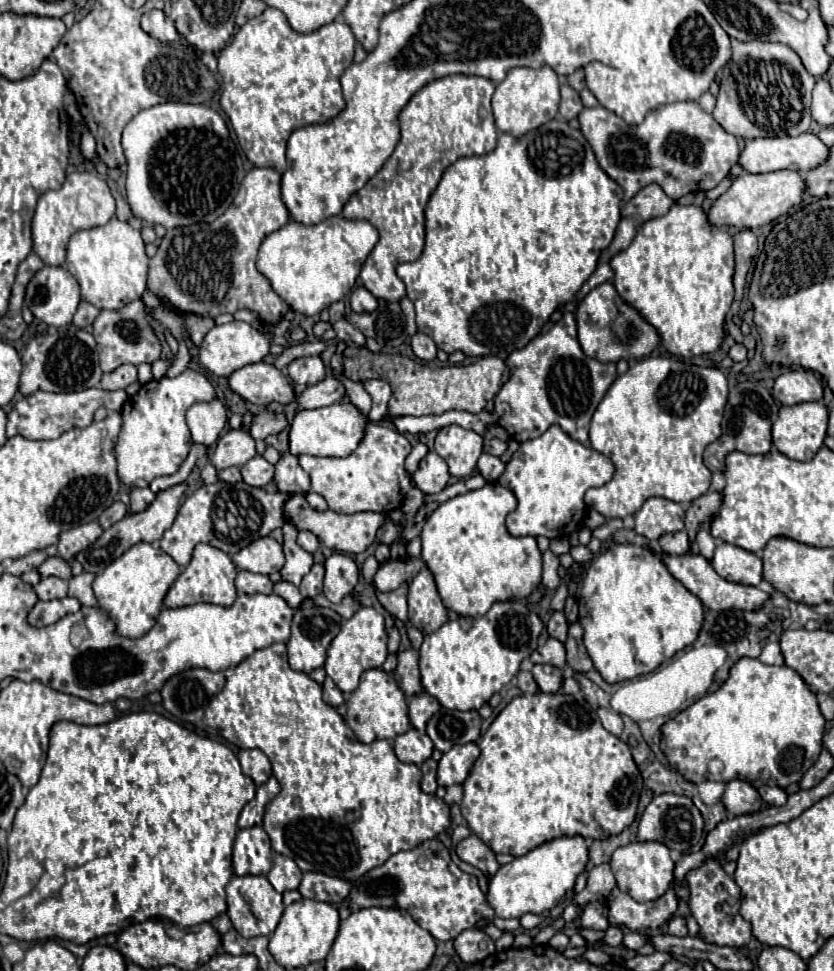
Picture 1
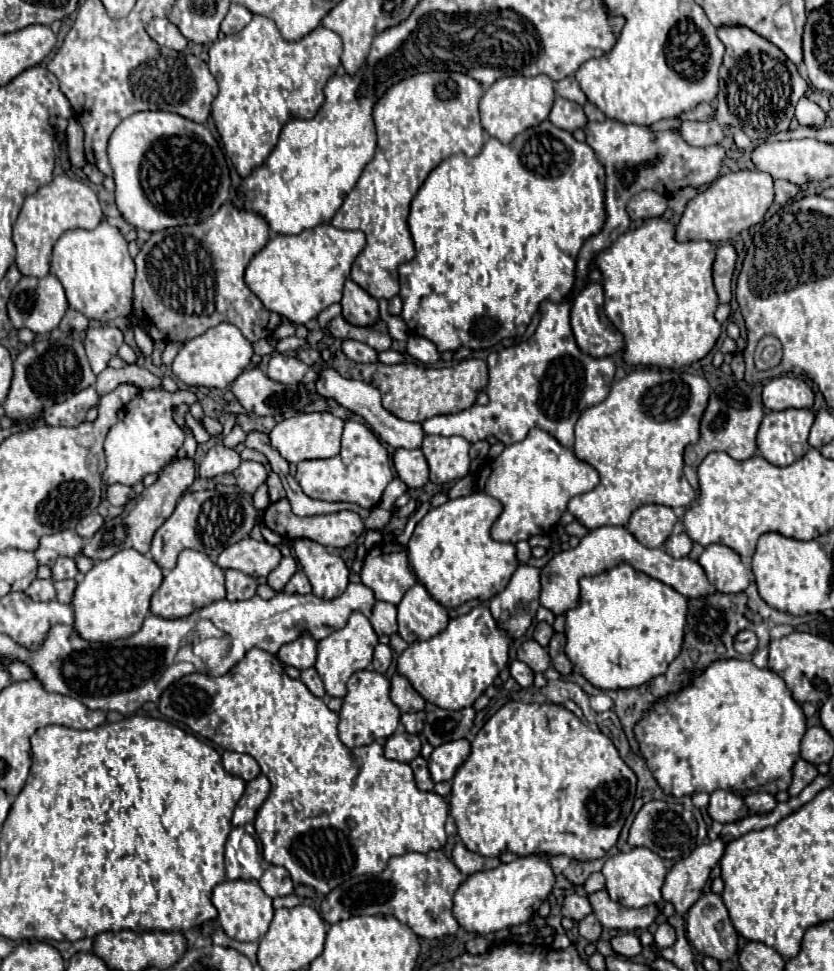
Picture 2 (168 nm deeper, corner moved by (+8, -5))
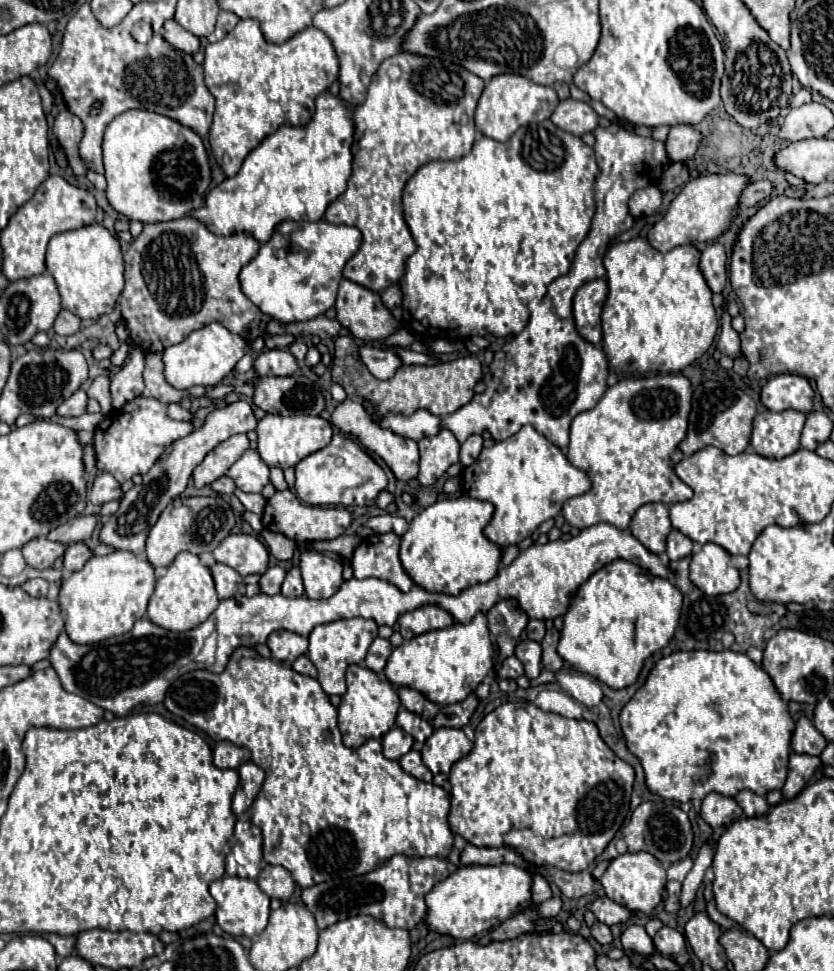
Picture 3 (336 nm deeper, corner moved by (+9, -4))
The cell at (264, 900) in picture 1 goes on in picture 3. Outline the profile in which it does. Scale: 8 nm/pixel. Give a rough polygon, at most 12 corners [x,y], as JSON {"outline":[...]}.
{"outline":[[254,880],[210,884],[216,922],[232,936],[266,928],[270,898]]}

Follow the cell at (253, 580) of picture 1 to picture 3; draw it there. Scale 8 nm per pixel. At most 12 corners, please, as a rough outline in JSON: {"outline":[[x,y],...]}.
{"outline":[[214,564],[212,576],[220,600],[236,596],[244,578],[226,564]]}

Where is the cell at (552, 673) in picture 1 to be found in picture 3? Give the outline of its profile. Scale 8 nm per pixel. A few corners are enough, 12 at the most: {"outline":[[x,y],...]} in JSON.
{"outline":[[516,656],[502,662],[500,678],[524,676],[524,666]]}

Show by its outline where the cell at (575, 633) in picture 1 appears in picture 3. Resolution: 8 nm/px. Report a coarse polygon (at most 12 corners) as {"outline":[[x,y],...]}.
{"outline":[[548,630],[542,640],[542,664],[552,672],[564,660],[556,652],[560,632]]}

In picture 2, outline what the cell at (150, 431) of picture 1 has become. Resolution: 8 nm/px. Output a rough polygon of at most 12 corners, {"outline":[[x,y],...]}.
{"outline":[[189,389],[139,391],[105,437],[103,481],[135,485],[185,441]]}

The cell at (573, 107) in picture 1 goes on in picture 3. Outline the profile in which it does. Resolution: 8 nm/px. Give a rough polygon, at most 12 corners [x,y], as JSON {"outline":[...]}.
{"outline":[[562,100],[552,118],[558,128],[582,136],[598,126],[590,104]]}

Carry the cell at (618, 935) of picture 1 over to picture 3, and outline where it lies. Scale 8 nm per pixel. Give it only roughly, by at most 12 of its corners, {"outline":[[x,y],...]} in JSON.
{"outline":[[642,926],[622,932],[624,950],[654,952],[652,938]]}

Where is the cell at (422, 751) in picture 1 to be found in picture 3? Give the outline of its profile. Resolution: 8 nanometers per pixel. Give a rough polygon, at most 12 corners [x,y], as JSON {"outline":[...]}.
{"outline":[[400,728],[382,738],[382,752],[398,760],[410,752],[414,738]]}

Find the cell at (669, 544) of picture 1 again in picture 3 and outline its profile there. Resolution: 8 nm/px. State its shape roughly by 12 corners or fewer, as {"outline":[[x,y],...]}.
{"outline":[[672,530],[666,544],[668,558],[692,554],[694,542],[680,530]]}

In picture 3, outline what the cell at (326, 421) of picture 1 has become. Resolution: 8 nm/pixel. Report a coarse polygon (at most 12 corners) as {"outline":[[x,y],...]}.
{"outline":[[266,414],[258,452],[288,468],[326,448],[332,424],[320,416]]}

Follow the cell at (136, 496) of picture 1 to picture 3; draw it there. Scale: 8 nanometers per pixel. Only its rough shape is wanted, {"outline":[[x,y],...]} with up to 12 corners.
{"outline":[[98,474],[90,502],[122,500],[124,492],[112,474]]}

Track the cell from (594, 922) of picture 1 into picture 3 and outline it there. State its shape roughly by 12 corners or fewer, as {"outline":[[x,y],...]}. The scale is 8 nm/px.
{"outline":[[594,922],[590,934],[600,944],[612,942],[612,932],[606,924]]}

